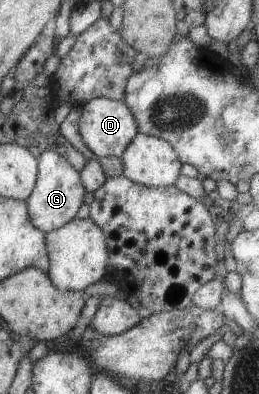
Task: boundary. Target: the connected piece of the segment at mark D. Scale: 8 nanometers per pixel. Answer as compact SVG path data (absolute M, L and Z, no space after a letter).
M103 97L91 99L84 104L79 119L79 133L83 142L99 159L104 156L121 158L140 131L133 113L124 101Z

